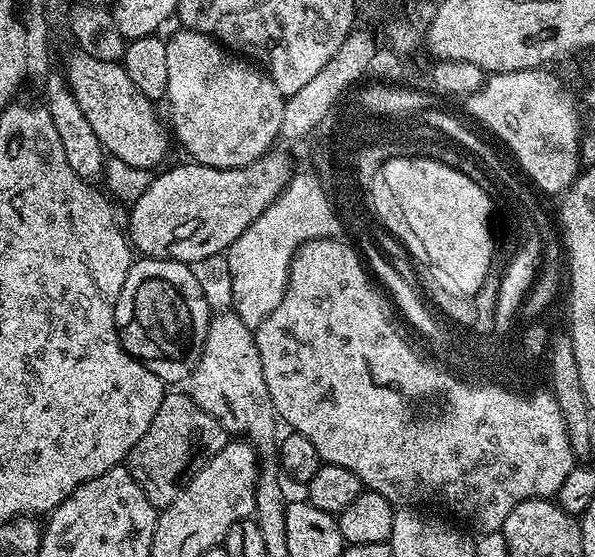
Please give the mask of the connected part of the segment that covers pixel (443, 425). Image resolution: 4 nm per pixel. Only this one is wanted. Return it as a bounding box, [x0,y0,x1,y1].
[253,238,576,532]

